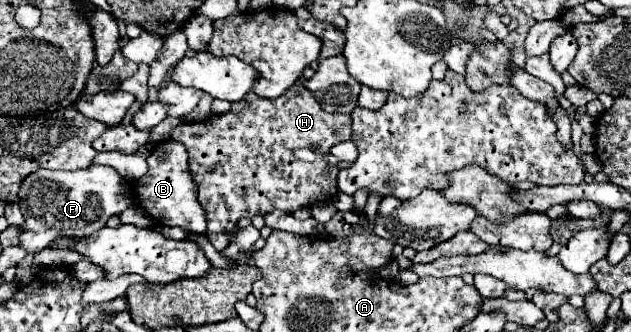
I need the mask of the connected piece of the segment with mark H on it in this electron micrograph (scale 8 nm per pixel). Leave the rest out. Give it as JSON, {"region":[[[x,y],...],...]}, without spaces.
{"region":[[[304,84],[290,86],[282,96],[266,100],[248,92],[242,100],[222,116],[210,116],[202,122],[184,122],[172,130],[172,140],[178,140],[188,150],[188,162],[194,182],[198,184],[198,200],[208,218],[206,236],[216,250],[228,246],[228,236],[242,216],[266,214],[272,210],[296,212],[316,202],[328,202],[338,194],[338,168],[324,162],[324,154],[338,142],[350,140],[352,118],[346,114],[330,114],[314,100],[314,94]]]}

